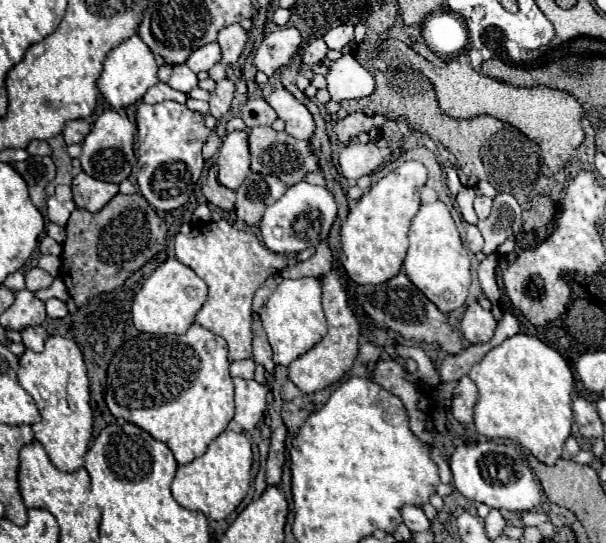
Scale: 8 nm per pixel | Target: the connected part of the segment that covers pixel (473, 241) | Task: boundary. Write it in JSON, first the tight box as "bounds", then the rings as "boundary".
{"bounds":[466,225,484,253],"boundary":[[[470,225],[470,227],[468,227],[468,231],[466,231],[466,241],[468,241],[468,247],[470,247],[470,251],[472,251],[472,253],[482,251],[484,241],[482,241],[482,235],[480,235],[478,227],[474,227],[474,225]]]}

